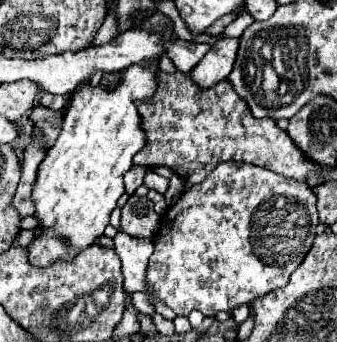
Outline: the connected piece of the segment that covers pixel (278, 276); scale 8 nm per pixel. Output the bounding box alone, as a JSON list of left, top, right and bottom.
[148,162,318,316]

